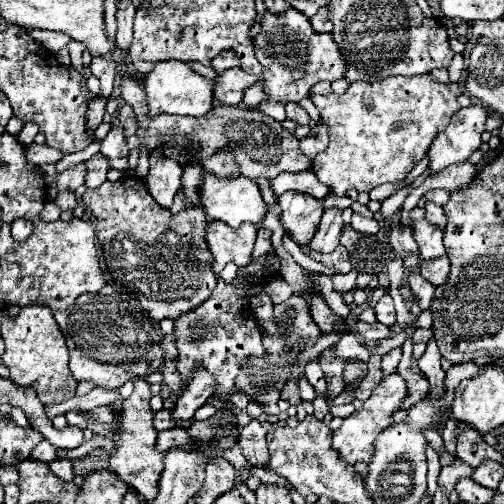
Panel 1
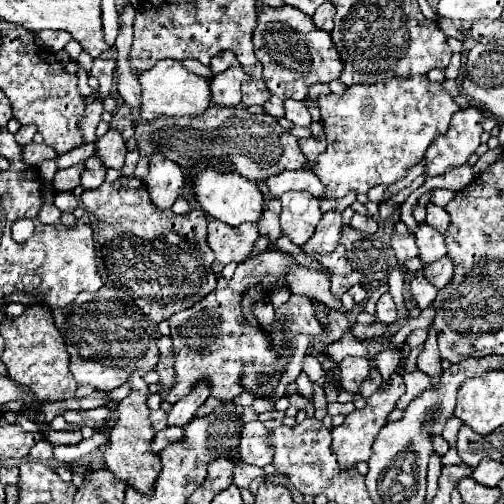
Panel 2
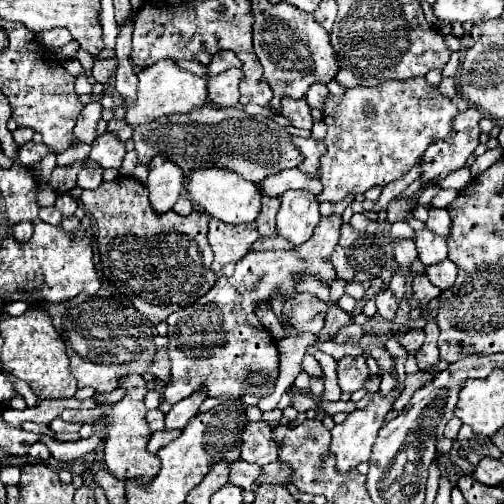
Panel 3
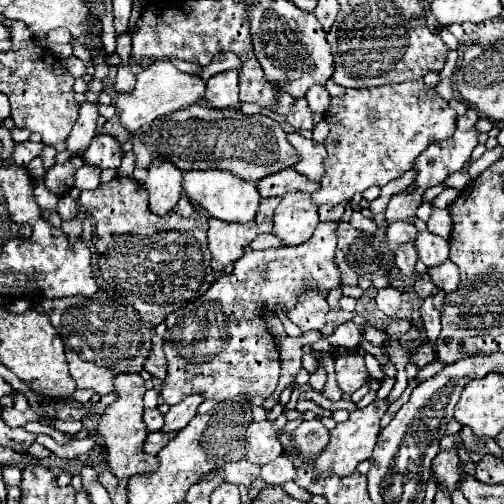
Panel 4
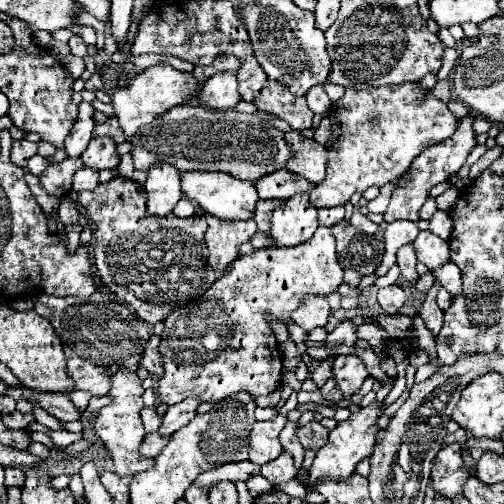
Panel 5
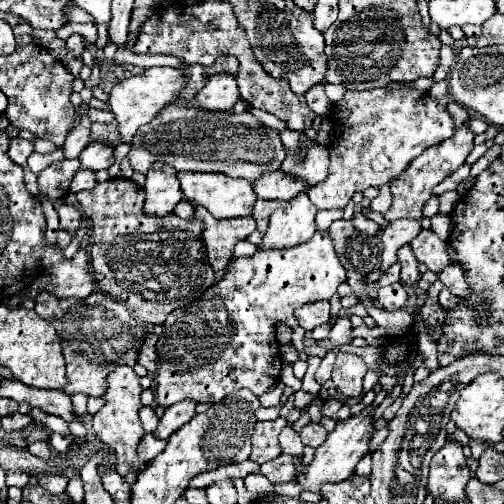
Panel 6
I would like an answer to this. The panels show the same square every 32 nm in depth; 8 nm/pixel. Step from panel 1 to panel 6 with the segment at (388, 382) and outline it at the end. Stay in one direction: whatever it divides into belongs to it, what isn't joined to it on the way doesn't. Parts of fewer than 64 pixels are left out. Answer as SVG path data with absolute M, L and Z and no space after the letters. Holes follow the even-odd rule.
M362 410L358 416L350 416L348 420L336 424L336 428L328 434L326 442L316 448L314 460L308 466L304 466L302 472L296 474L296 480L304 490L322 494L324 484L338 484L338 482L344 482L352 476L358 460L368 452L368 442L370 442L370 436L374 432L372 414L374 412Z

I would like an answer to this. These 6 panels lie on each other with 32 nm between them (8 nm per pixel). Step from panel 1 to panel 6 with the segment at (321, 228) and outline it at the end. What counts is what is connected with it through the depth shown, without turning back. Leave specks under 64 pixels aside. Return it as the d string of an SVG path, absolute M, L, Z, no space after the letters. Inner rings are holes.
M328 230L316 232L312 240L296 248L286 250L258 250L252 258L236 258L232 272L224 274L220 282L208 288L200 300L178 308L164 322L164 334L158 338L158 372L156 372L156 406L168 408L182 400L196 402L220 402L226 394L250 388L256 396L262 396L274 386L280 376L282 360L276 342L276 326L296 326L294 310L312 300L330 300L336 294L338 284L346 280L346 270L340 264Z

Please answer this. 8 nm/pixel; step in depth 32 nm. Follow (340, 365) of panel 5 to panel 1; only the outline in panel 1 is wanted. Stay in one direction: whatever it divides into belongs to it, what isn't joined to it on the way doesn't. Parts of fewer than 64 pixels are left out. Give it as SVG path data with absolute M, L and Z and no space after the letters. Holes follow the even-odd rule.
M348 360L346 368L344 368L346 390L350 390L356 380L362 380L366 376L366 372L368 372L368 364L364 360Z

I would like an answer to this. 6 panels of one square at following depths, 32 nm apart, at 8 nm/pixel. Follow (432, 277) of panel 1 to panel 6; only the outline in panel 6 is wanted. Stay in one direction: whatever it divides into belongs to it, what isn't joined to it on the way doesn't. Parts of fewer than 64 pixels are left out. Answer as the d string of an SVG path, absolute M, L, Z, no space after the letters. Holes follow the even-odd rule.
M452 264L452 266L444 268L444 272L438 278L444 282L444 286L452 294L456 294L460 298L470 298L472 294L476 294L476 290L470 288L470 284L466 280L466 272L464 272L464 268L460 268L460 264Z

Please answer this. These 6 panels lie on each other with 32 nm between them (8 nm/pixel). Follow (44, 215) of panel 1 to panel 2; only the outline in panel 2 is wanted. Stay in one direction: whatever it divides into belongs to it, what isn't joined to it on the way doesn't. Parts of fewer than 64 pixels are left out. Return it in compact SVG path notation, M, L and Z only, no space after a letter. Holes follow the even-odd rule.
M44 205L39 211L38 219L42 223L56 223L61 218L62 212L54 205Z

